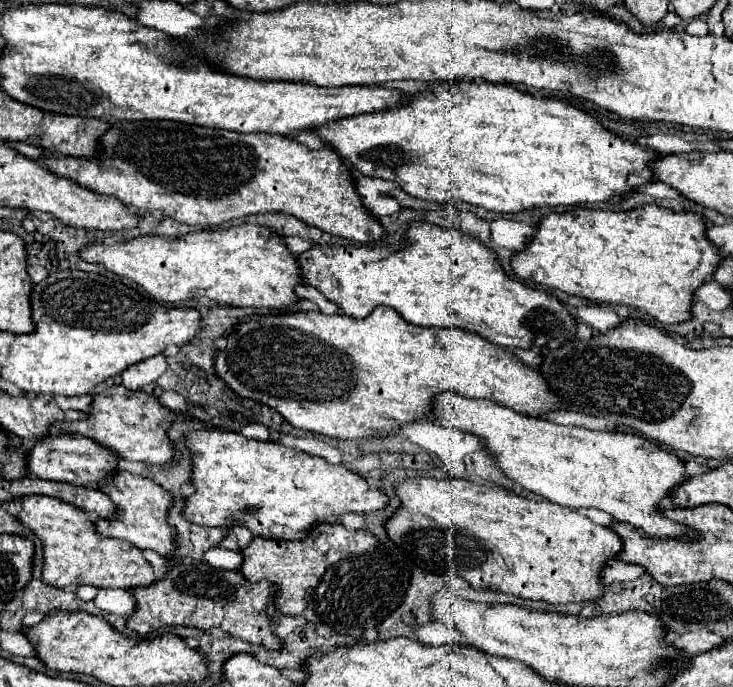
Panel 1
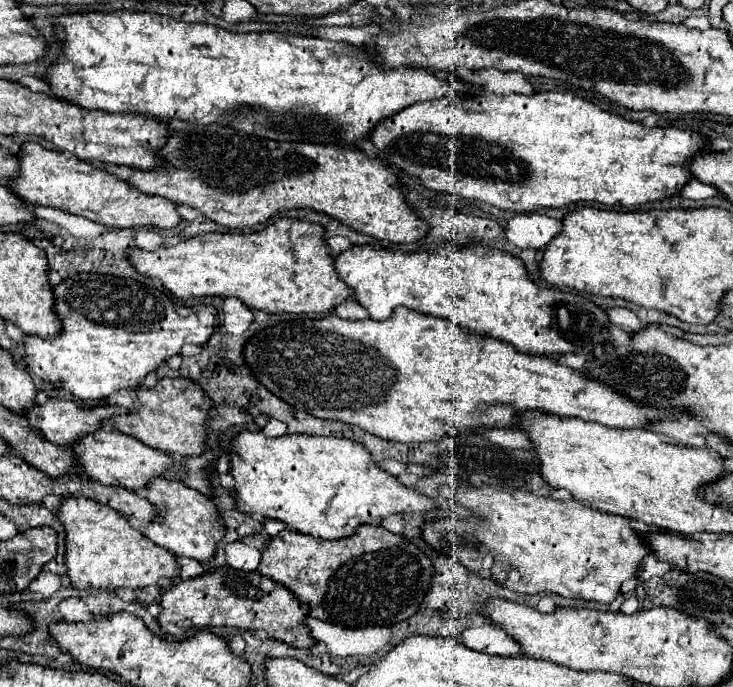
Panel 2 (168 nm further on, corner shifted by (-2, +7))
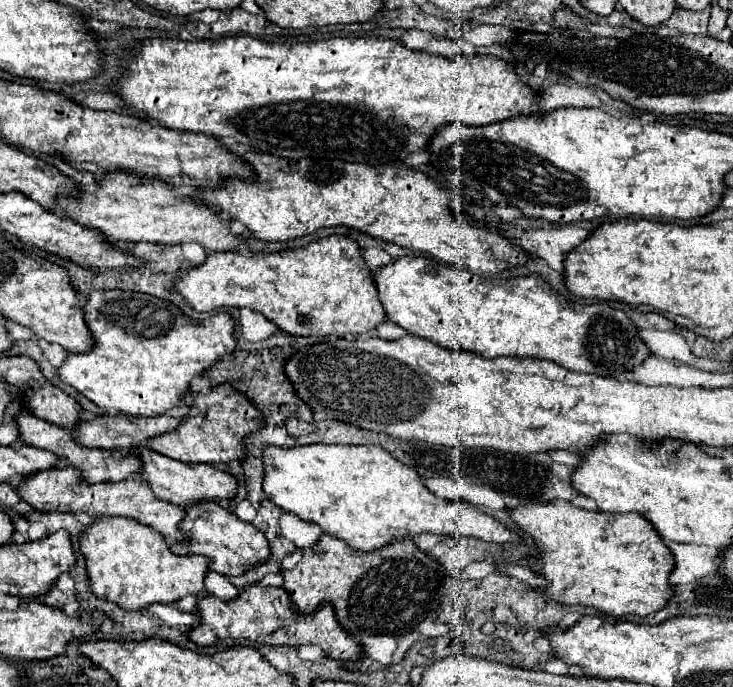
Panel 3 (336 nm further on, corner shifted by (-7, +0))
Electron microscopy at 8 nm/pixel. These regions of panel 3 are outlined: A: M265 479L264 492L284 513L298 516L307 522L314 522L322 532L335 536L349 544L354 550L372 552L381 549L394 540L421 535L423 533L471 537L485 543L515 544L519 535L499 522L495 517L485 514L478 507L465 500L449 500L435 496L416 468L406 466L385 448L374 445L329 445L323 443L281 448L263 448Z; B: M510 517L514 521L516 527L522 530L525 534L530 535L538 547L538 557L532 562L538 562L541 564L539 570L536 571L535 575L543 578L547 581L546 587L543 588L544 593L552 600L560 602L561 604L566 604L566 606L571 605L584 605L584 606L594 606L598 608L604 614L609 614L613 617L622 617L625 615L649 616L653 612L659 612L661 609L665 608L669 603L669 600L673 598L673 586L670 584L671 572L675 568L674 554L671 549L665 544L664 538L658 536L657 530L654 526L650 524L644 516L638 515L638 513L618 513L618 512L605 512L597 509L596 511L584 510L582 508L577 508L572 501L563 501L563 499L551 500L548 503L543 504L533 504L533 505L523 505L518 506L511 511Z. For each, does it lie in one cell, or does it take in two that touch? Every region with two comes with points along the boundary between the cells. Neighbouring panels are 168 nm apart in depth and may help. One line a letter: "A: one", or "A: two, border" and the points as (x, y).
A: one
B: one

